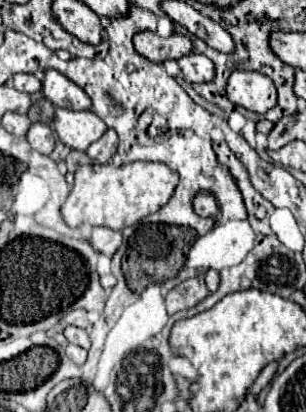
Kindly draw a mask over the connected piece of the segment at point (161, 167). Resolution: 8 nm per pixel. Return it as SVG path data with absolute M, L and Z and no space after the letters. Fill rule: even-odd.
M136 161L122 167L114 167L112 163L80 165L76 169L70 195L64 201L60 213L68 227L80 227L82 223L90 223L120 231L164 207L172 197L176 185L178 175L164 163Z

